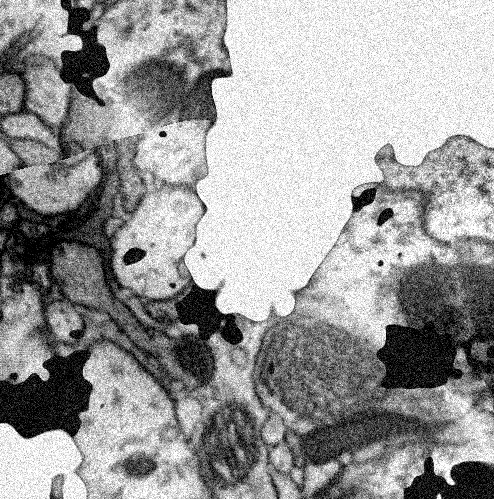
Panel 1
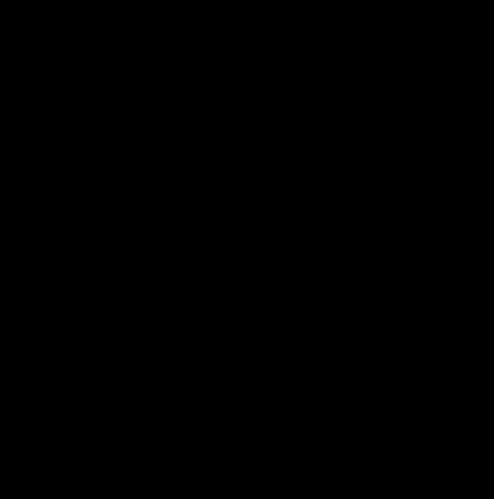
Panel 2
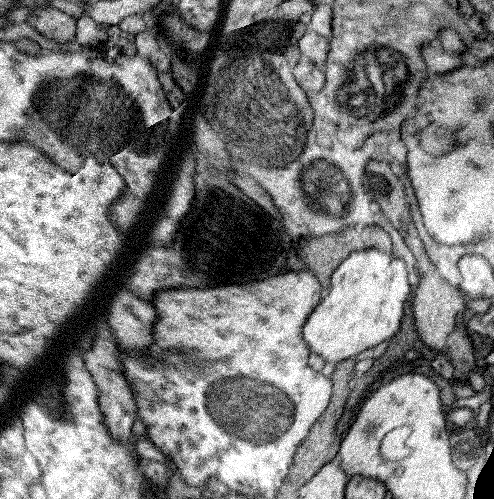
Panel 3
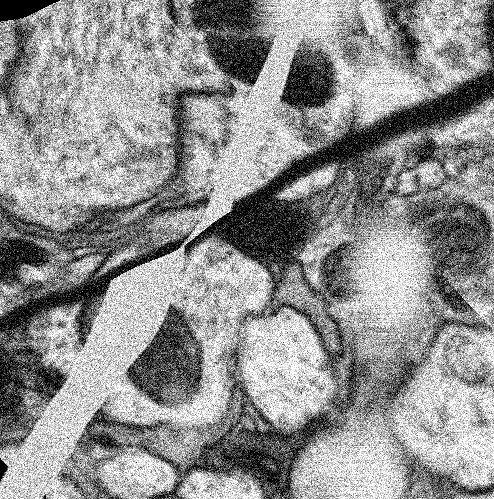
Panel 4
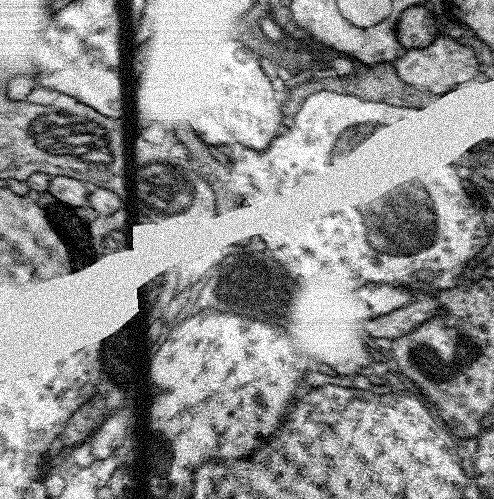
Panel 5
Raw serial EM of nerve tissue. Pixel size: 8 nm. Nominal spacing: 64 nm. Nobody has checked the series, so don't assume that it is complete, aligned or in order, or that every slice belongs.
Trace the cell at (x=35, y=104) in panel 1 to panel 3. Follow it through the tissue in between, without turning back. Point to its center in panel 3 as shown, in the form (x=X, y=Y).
(x=323, y=498)

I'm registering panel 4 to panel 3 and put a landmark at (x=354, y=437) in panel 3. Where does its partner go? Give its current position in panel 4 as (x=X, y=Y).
(x=204, y=476)

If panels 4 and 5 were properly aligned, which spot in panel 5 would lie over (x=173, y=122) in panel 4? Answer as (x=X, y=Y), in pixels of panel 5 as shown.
(x=273, y=437)

